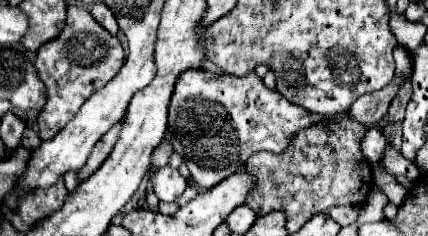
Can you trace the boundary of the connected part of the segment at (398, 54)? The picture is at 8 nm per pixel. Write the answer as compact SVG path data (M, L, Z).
M396 47L394 49L394 61L396 61L396 75L410 75L412 59L410 59L408 51L404 51L402 47Z

